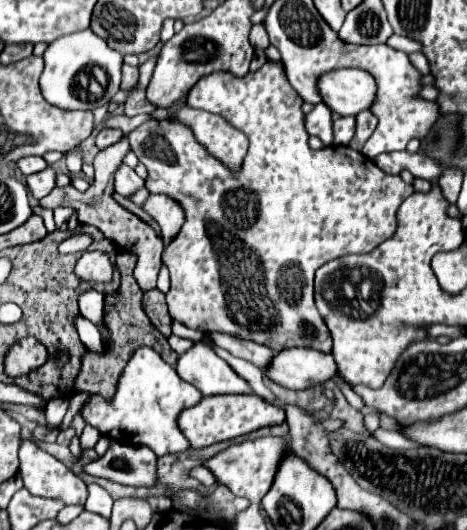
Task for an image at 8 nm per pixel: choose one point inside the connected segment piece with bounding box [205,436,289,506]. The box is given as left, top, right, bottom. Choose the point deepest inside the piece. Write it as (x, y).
(244, 468)

